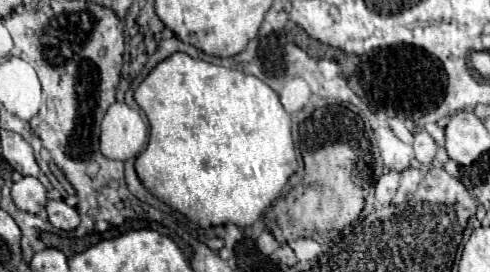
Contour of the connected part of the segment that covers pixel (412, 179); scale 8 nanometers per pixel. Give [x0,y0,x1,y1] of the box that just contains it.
[395,168,421,204]

